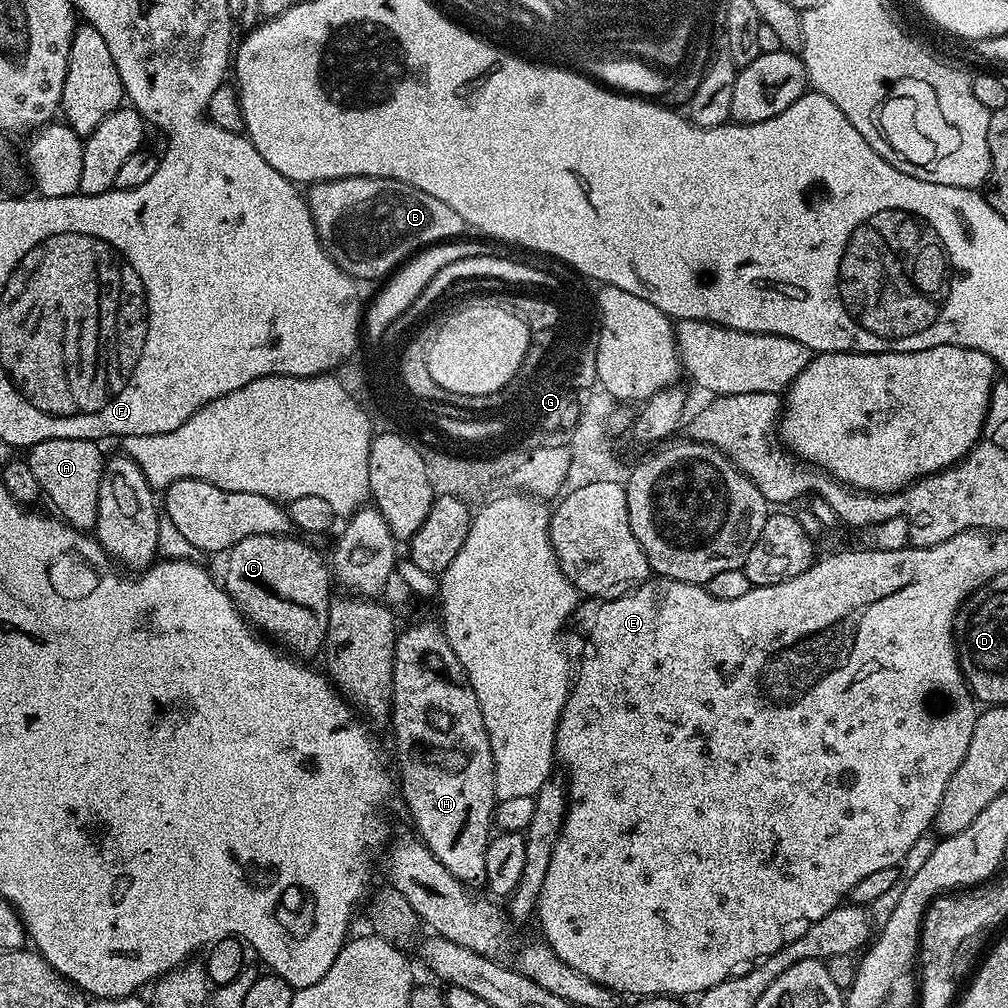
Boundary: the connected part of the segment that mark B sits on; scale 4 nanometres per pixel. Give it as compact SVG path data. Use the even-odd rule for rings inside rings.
M351 176L349 180L330 180L319 185L318 190L309 191L306 199L312 209L312 216L316 219L316 235L320 238L320 243L324 245L324 251L336 261L336 265L347 272L349 276L357 281L376 280L387 277L389 273L404 264L413 253L417 253L420 249L426 248L428 245L439 244L443 241L451 241L453 238L463 237L466 232L466 225L462 214L458 214L458 210L450 210L450 206L446 206L446 202L438 202L438 198L434 198L430 194L426 194L422 190L418 190L409 184L403 184L397 180L386 180L374 176Z

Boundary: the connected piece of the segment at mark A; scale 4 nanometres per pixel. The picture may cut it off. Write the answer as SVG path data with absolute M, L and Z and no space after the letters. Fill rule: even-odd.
M74 437L42 441L29 447L26 461L33 472L39 491L52 499L63 519L74 528L92 530L96 527L98 510L98 490L104 473L106 456L100 453L101 445L94 440L76 440ZM60 511L60 512L59 512Z

